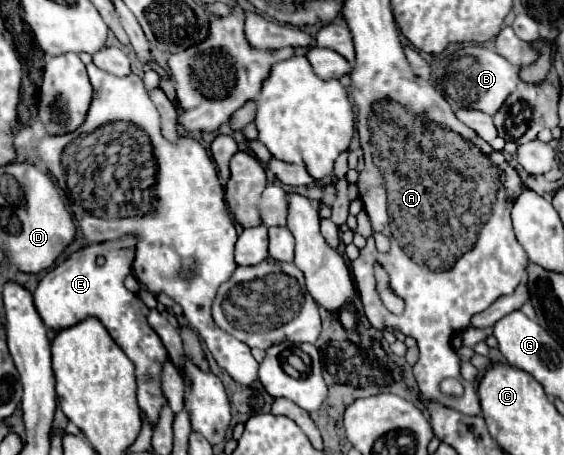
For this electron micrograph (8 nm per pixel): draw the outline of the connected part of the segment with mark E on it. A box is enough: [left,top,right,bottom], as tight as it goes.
[33,235,167,423]

